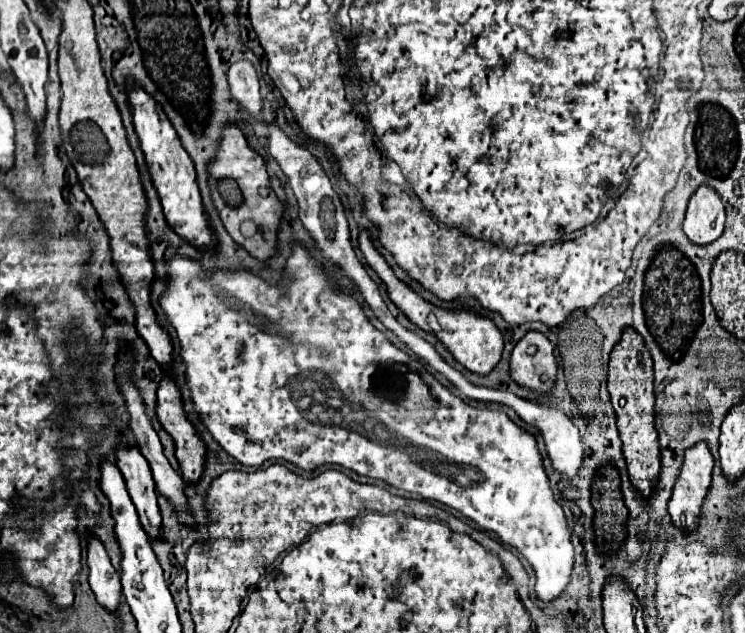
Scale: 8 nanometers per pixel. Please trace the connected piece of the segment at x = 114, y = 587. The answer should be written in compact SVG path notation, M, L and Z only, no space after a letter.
M90 539L88 543L88 567L90 587L96 595L96 601L112 615L118 615L118 605L122 601L120 575L116 575L116 569L112 567L110 557L98 539Z

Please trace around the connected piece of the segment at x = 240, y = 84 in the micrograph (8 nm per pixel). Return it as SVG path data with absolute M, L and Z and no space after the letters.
M238 61L234 67L230 67L228 81L230 81L232 97L244 109L248 109L252 115L262 113L262 97L260 97L258 75L248 61Z

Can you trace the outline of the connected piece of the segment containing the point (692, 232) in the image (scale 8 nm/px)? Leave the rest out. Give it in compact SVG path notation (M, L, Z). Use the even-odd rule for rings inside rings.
M702 185L688 203L684 233L694 245L710 245L724 231L724 205L718 193L708 185Z

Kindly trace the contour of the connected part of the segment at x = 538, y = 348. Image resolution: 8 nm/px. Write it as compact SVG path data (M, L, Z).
M530 331L512 351L510 375L518 385L540 393L550 395L558 373L558 361L554 357L552 343L538 331Z

